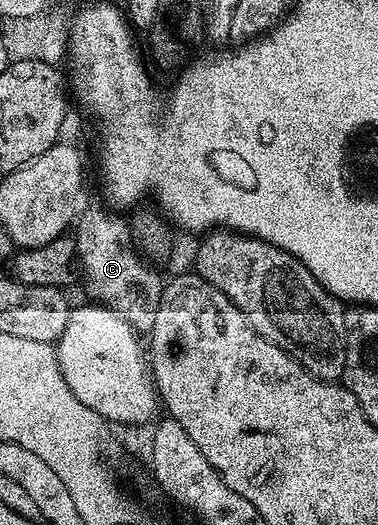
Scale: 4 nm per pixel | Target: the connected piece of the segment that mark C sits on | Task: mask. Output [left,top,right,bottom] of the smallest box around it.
[73,209,164,333]

